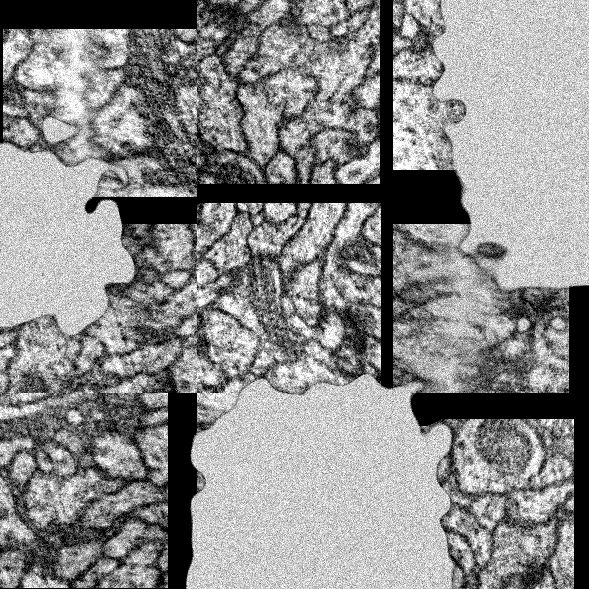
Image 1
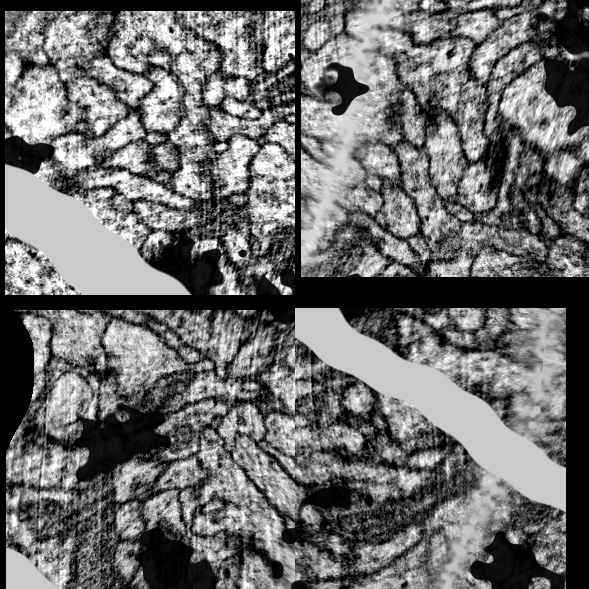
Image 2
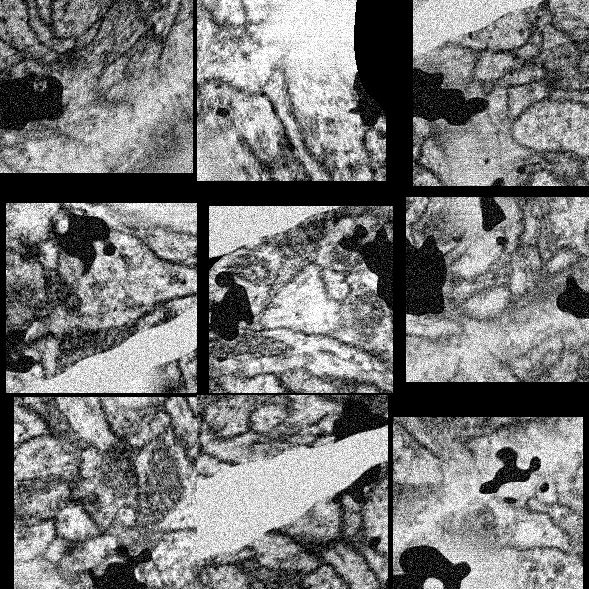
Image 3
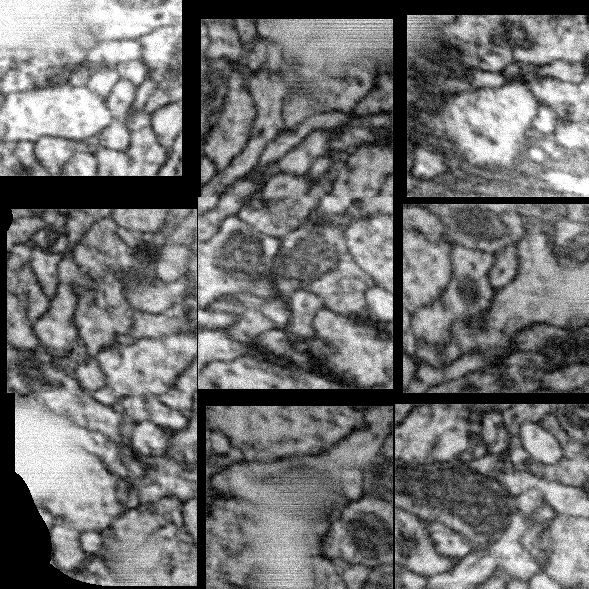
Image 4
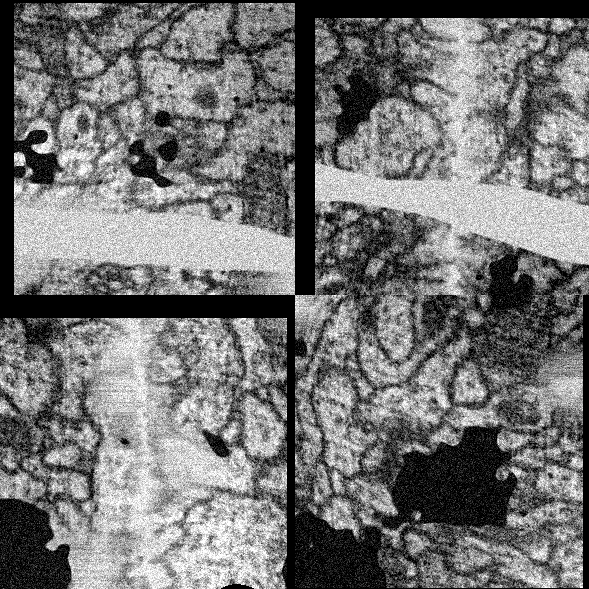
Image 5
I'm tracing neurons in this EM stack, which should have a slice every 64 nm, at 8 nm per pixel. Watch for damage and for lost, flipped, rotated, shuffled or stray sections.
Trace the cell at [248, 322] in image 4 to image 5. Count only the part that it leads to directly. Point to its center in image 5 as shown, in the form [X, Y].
[210, 349]

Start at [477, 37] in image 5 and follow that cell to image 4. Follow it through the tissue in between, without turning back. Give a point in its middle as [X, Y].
[115, 53]

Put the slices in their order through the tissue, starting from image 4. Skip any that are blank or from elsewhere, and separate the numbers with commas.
4, 3, 1, 2, 5

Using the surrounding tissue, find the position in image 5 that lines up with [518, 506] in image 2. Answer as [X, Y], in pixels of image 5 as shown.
[308, 473]

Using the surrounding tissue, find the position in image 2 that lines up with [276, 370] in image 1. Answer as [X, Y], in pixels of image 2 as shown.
[13, 53]

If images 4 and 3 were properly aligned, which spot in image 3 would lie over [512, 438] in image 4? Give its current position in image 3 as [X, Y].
[511, 243]

